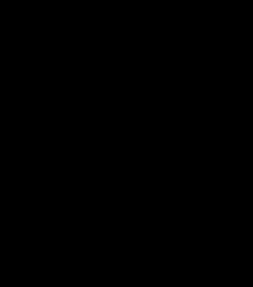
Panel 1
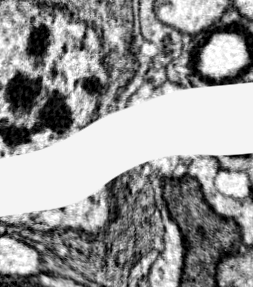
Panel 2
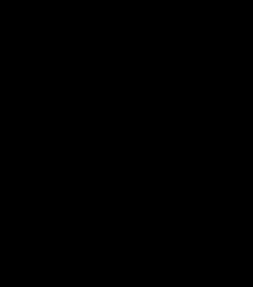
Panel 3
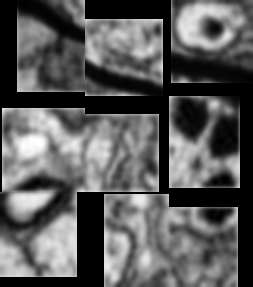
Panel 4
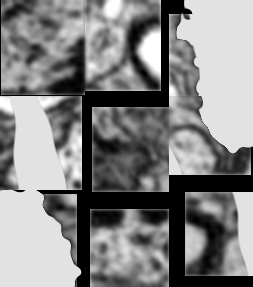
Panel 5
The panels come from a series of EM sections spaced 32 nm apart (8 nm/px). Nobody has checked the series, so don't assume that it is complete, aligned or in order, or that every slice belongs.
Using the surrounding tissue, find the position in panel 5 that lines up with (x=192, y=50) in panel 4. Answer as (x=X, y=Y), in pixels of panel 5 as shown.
(x=56, y=107)

